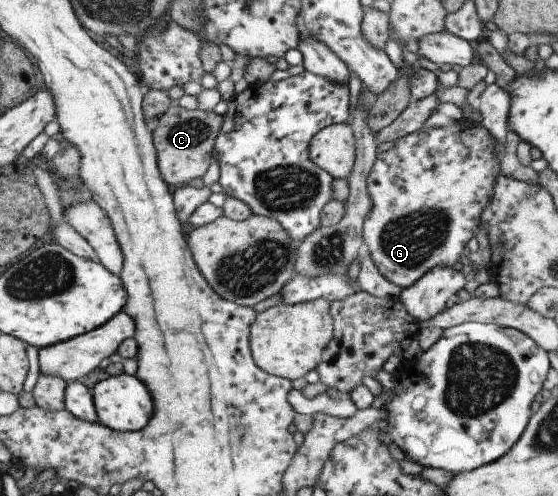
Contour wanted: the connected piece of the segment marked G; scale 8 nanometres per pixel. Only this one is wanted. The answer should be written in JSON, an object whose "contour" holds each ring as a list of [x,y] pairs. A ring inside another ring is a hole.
{"contour":[[[463,118],[445,128],[422,126],[405,138],[399,137],[387,152],[376,155],[368,178],[373,208],[365,221],[363,236],[377,270],[387,280],[407,288],[435,266],[458,264],[461,250],[466,249],[467,240],[474,236],[481,212],[493,196],[495,176],[499,172],[493,138],[483,126]]]}

